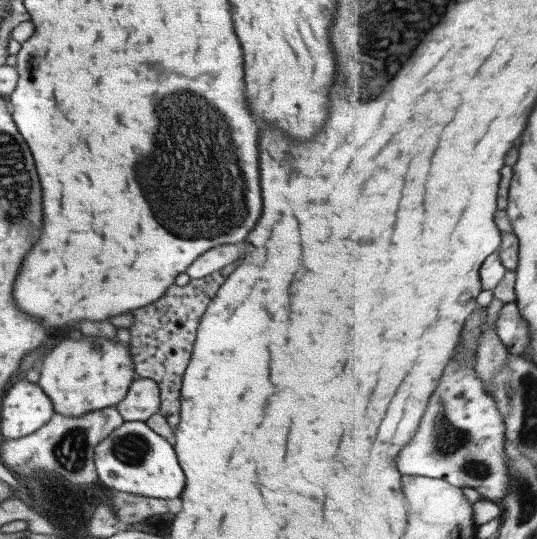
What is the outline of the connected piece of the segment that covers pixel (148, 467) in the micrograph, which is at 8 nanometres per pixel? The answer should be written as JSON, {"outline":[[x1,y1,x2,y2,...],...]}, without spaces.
{"outline":[[123,421,94,446,93,465,100,487,158,500,179,497,185,475,177,463,173,446,154,433,143,421]]}

